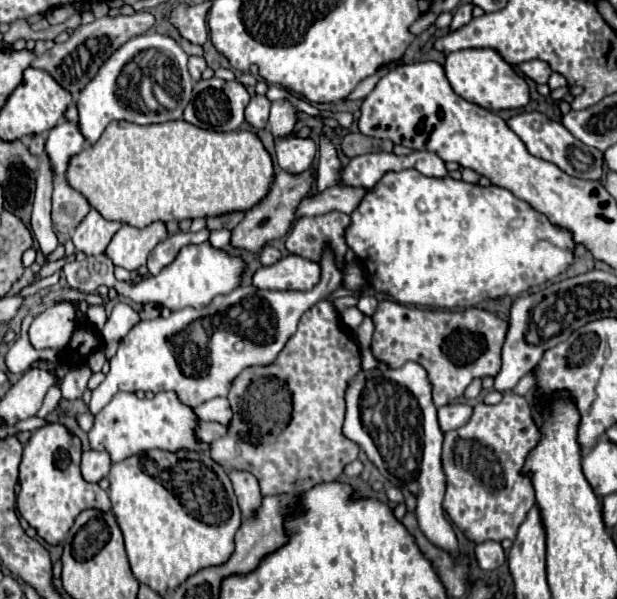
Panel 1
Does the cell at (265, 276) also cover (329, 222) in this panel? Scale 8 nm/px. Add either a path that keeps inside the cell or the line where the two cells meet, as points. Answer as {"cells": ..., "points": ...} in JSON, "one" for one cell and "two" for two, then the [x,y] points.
{"cells":"two","points":[[289,254],[299,255],[300,257],[305,257],[310,261],[321,264]]}

